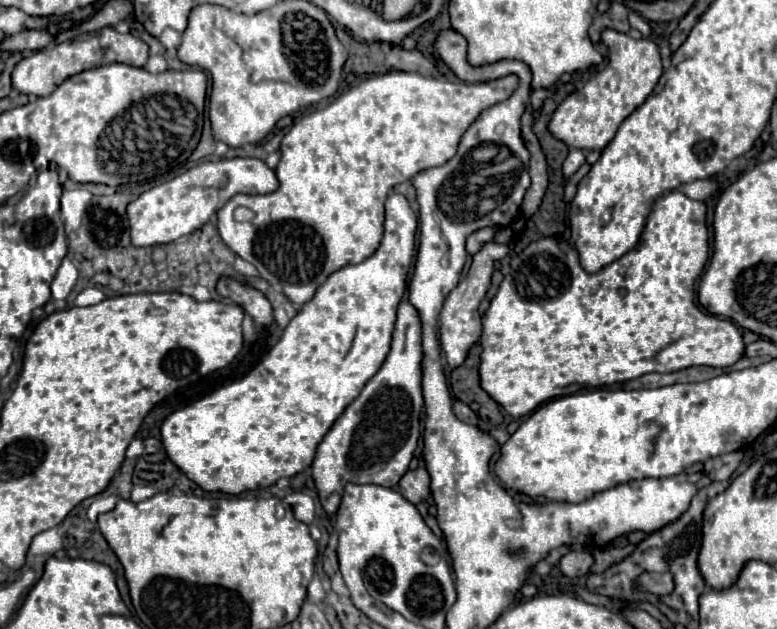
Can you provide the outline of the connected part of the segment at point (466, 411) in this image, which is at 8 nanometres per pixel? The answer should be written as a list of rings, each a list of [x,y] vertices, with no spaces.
[[[460,400],[454,402],[454,414],[458,416],[458,420],[462,420],[466,424],[472,424],[472,426],[478,424],[478,416],[464,402],[460,402]]]

